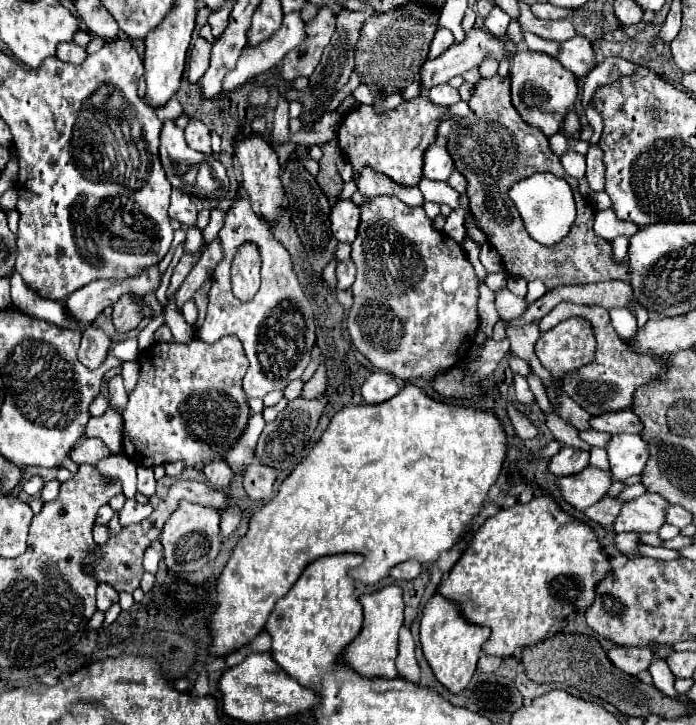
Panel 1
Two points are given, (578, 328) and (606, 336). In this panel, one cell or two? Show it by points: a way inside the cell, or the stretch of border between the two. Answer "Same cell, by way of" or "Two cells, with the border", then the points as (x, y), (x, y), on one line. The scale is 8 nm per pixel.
Two cells, with the border (542, 331), (550, 330), (561, 322), (574, 317), (584, 318), (589, 322), (596, 338), (595, 355), (590, 364), (581, 366), (578, 369)

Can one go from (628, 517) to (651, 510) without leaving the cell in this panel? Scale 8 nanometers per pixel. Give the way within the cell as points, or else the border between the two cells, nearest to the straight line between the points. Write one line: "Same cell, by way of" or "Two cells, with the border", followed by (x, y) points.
Same cell, by way of (637, 506)

